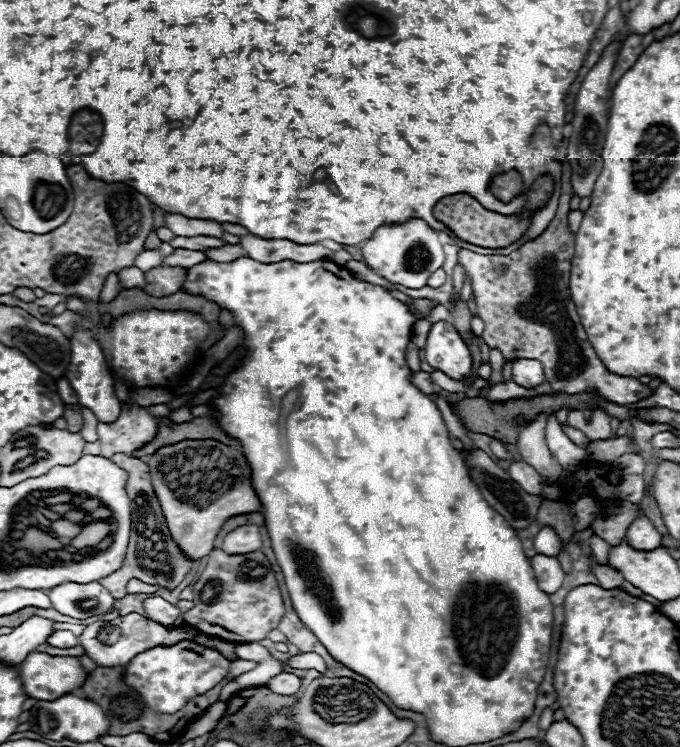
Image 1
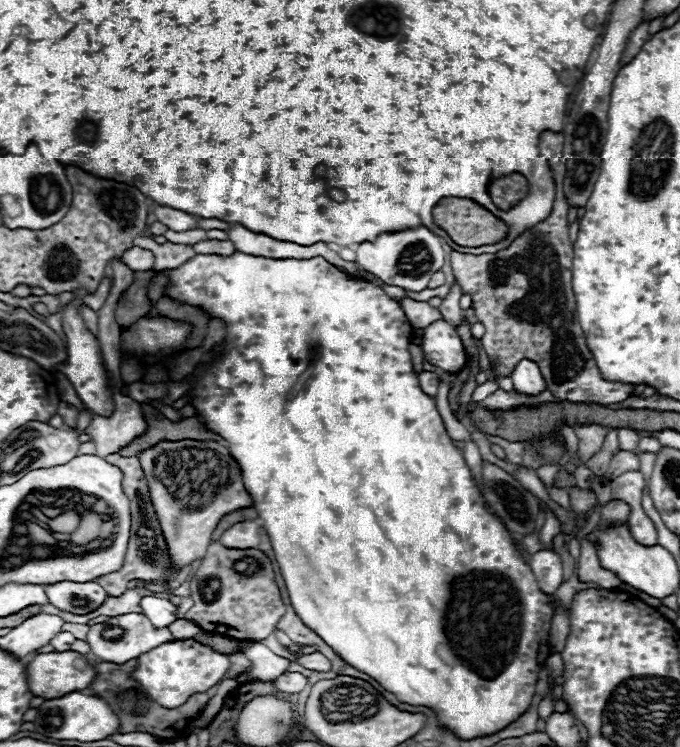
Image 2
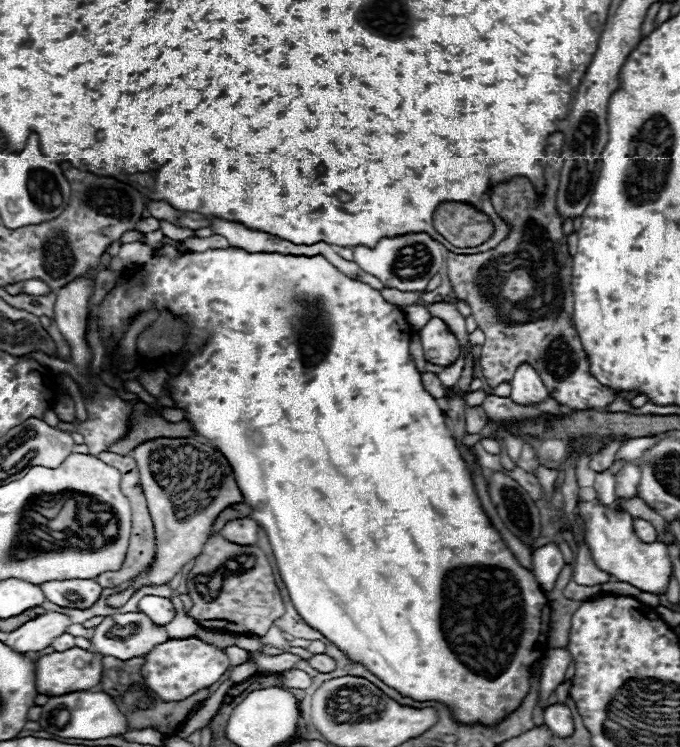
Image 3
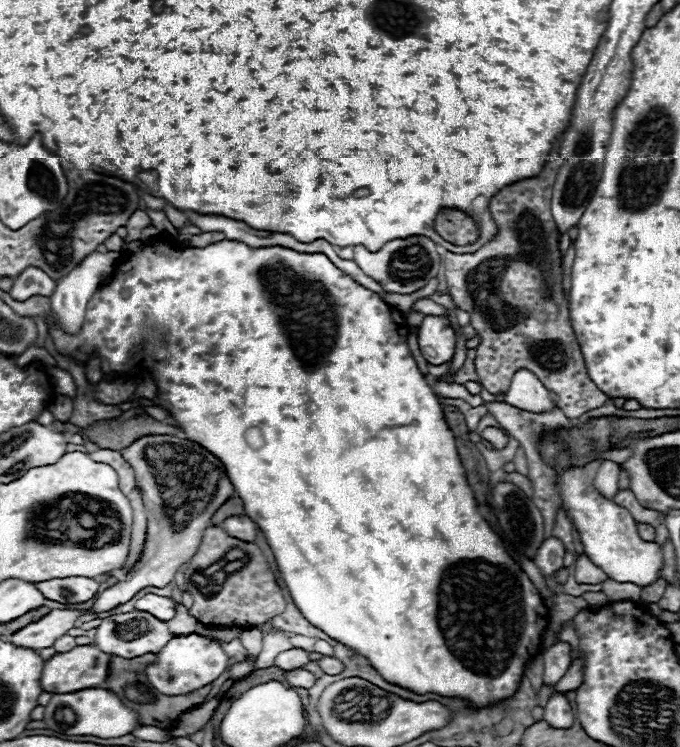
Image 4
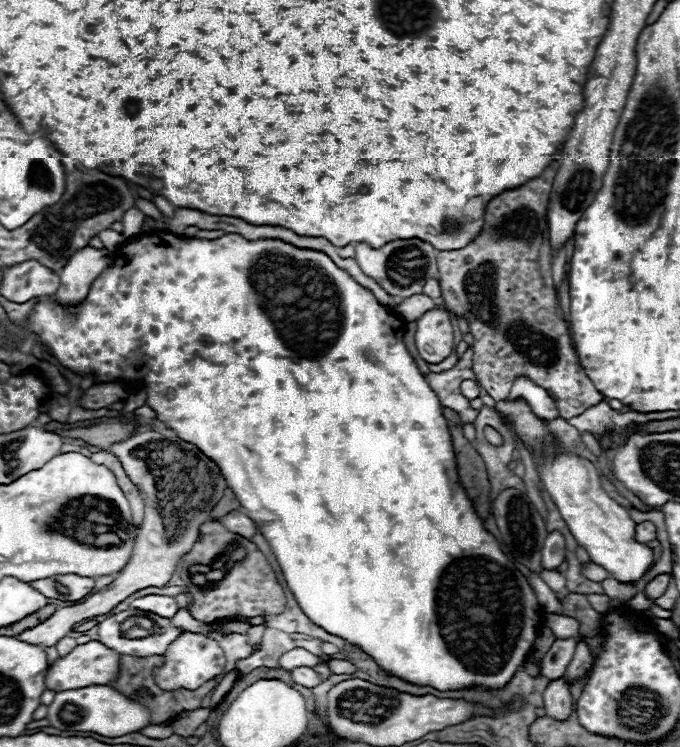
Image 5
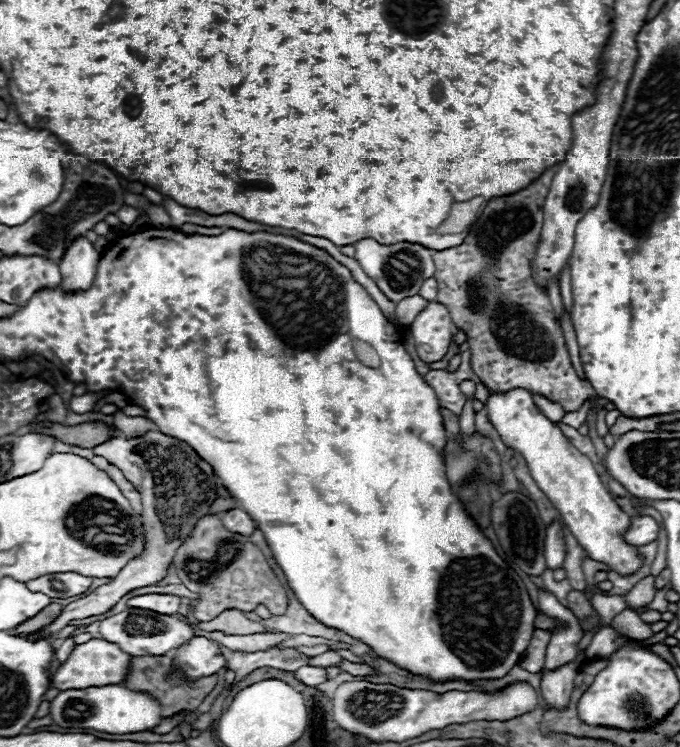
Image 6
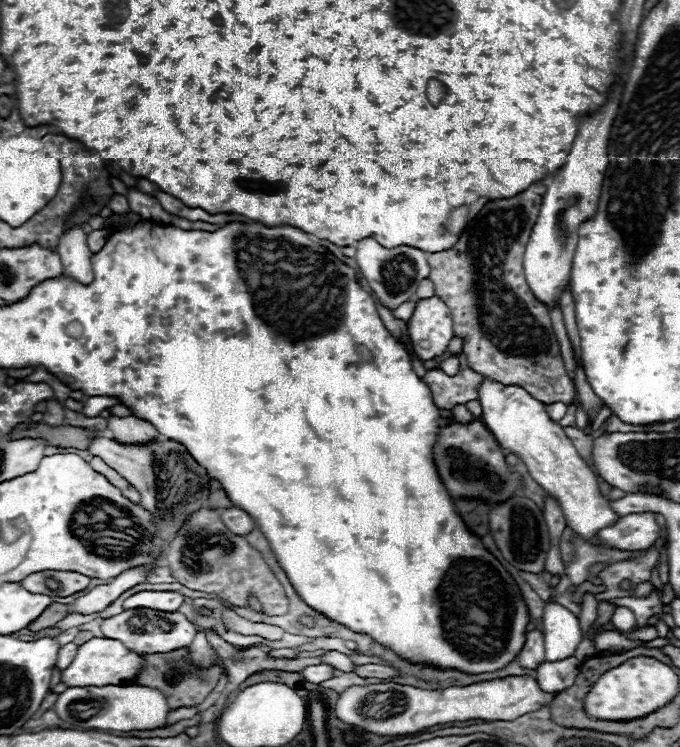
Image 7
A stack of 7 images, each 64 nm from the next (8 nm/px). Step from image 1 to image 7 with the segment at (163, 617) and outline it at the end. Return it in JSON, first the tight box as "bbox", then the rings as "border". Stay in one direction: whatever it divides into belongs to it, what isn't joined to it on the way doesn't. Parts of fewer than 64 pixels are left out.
{"bbox":[124,592,184,612],"border":[[[138,592],[124,600],[124,608],[130,610],[132,606],[152,608],[162,612],[176,612],[184,602],[184,596],[178,592]]]}

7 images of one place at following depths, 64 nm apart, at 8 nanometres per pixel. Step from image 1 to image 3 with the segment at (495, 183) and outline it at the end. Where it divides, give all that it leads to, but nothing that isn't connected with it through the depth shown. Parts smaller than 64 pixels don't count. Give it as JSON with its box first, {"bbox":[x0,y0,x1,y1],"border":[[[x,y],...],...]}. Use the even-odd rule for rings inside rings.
{"bbox":[446,138,620,410],"border":[[[550,138],[550,144],[546,148],[546,184],[548,192],[544,202],[534,208],[534,186],[528,178],[516,176],[512,180],[500,182],[490,190],[490,200],[494,210],[512,224],[512,234],[500,242],[494,250],[482,252],[482,254],[446,254],[448,262],[448,278],[452,282],[454,294],[458,300],[466,300],[472,308],[472,316],[478,324],[478,328],[484,330],[486,340],[482,344],[482,356],[480,364],[484,370],[484,380],[490,388],[496,388],[500,382],[510,382],[520,362],[532,364],[542,382],[546,384],[550,396],[570,408],[570,410],[590,410],[590,408],[604,408],[610,402],[614,402],[620,394],[602,386],[592,374],[590,374],[590,362],[584,352],[584,346],[580,342],[578,332],[574,330],[574,298],[570,288],[572,278],[572,256],[568,252],[568,242],[562,230],[562,216],[556,210],[556,192],[560,186],[560,170],[562,170],[562,158],[560,158],[562,142],[556,138]],[[516,208],[530,208],[524,214],[516,218]]]}

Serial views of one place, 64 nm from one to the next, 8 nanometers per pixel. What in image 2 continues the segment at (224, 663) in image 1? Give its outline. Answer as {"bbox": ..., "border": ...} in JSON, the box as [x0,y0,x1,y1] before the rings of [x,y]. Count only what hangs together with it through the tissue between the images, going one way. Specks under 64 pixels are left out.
{"bbox":[130,640,230,708],"border":[[[174,640],[152,648],[138,656],[138,666],[130,674],[144,692],[164,708],[178,708],[182,706],[192,694],[206,692],[214,684],[218,684],[230,668],[230,660],[226,654],[212,650],[196,640]]]}

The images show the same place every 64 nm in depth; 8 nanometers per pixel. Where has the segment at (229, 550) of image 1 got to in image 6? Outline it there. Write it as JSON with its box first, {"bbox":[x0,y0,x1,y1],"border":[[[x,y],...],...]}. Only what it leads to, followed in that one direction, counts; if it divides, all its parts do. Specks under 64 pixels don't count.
{"bbox":[222,508,256,536],"border":[[[240,508],[228,510],[222,514],[222,522],[230,532],[238,532],[242,536],[252,536],[256,530],[256,522]]]}

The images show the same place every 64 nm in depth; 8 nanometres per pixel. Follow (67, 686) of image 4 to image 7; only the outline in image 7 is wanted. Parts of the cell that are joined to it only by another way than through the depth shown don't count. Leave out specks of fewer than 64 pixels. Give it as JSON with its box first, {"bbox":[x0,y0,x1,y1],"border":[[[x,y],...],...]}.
{"bbox":[62,638,142,686],"border":[[[92,638],[78,646],[78,652],[72,664],[62,670],[62,680],[66,686],[106,686],[106,684],[130,684],[132,678],[140,672],[142,656],[132,654],[124,648],[122,642],[110,638]]]}

